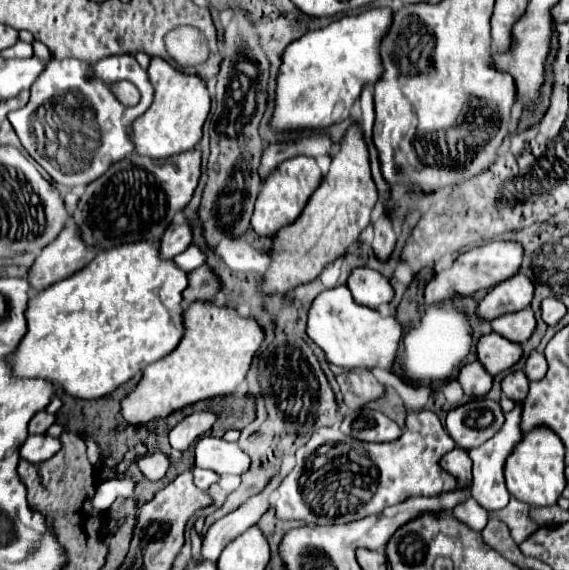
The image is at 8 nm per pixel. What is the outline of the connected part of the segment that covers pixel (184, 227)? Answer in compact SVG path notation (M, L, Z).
M182 219L180 223L170 223L170 227L166 229L166 233L160 241L160 257L162 259L174 259L190 243L192 243L192 225L190 225L190 221Z

